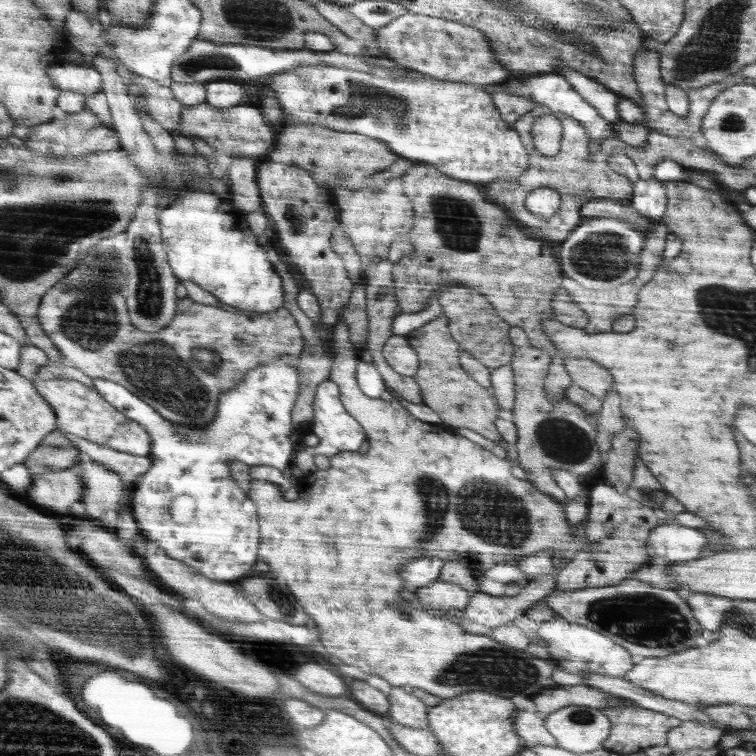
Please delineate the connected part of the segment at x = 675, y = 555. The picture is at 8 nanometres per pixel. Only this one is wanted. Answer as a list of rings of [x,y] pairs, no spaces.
[[[666,523],[652,529],[646,552],[653,562],[683,563],[700,558],[706,543],[707,539],[697,528]]]

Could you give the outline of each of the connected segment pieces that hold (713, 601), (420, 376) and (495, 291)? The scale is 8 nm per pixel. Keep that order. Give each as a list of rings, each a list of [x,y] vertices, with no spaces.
[[[706,593],[687,594],[686,601],[701,628],[715,633],[723,627],[724,618],[731,615],[735,609],[735,599]]]
[[[442,314],[406,338],[419,355],[419,368],[412,378],[422,391],[423,404],[436,412],[446,425],[469,428],[492,441],[501,441],[499,429],[495,427],[499,417],[497,400],[462,367],[460,343],[450,334],[448,317]]]
[[[415,163],[406,170],[401,179],[403,192],[412,201],[415,211],[413,230],[408,236],[413,252],[403,256],[391,270],[394,294],[402,313],[416,314],[420,310],[426,310],[432,302],[434,292],[444,291],[448,286],[465,285],[486,296],[495,312],[511,327],[522,329],[530,340],[530,345],[550,352],[552,356],[559,353],[560,350],[544,334],[541,323],[547,318],[554,319],[550,304],[556,290],[560,288],[560,268],[558,260],[554,258],[554,246],[550,242],[528,236],[515,220],[508,218],[502,206],[486,202],[484,192],[480,192],[480,188],[474,186],[474,183],[460,182],[455,177],[446,178],[433,164]]]

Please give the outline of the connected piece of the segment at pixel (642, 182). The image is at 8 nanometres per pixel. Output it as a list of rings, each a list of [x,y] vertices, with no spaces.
[[[639,178],[632,188],[631,204],[644,216],[660,221],[668,204],[664,185],[658,179]]]

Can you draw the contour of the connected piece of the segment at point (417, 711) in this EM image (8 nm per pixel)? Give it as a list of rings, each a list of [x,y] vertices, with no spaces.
[[[392,687],[387,699],[389,700],[387,715],[391,720],[412,728],[427,728],[429,707],[416,698],[409,689]]]

